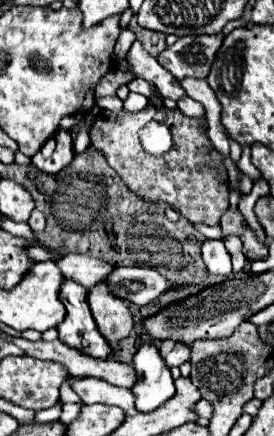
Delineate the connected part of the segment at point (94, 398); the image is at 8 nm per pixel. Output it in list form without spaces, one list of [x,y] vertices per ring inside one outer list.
[[[76,378],[72,380],[72,390],[80,396],[84,404],[110,404],[110,406],[120,406],[124,412],[134,410],[134,396],[128,388],[118,388],[106,380],[100,378]]]

